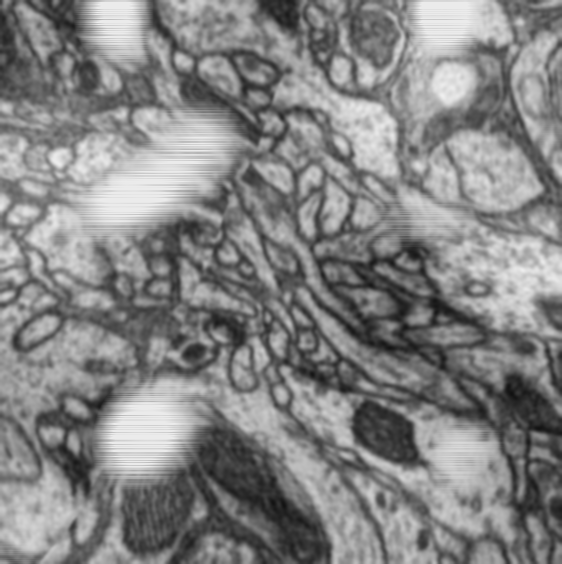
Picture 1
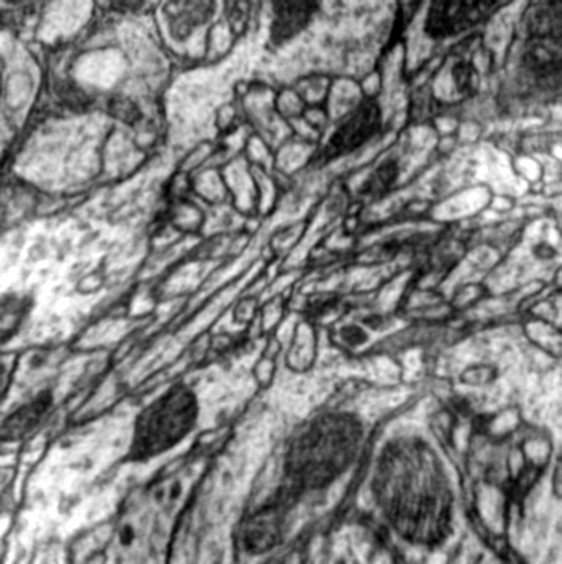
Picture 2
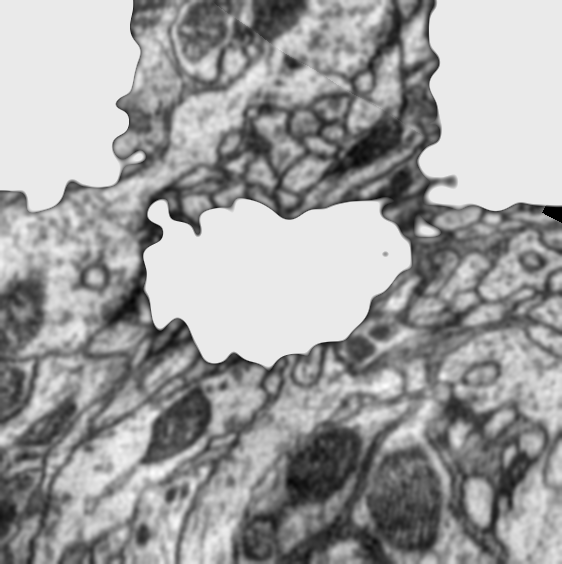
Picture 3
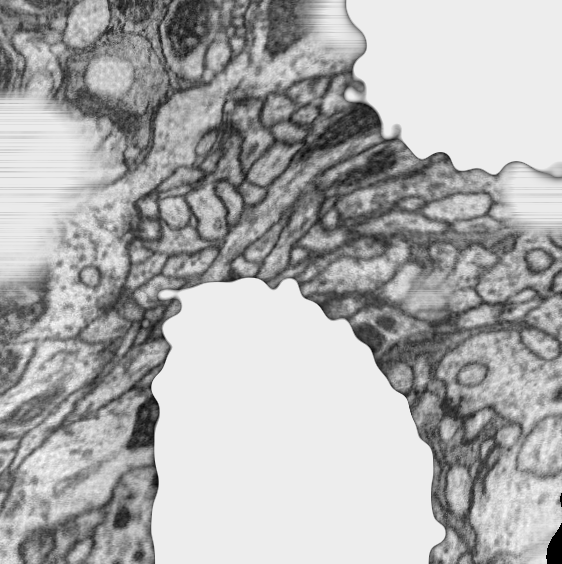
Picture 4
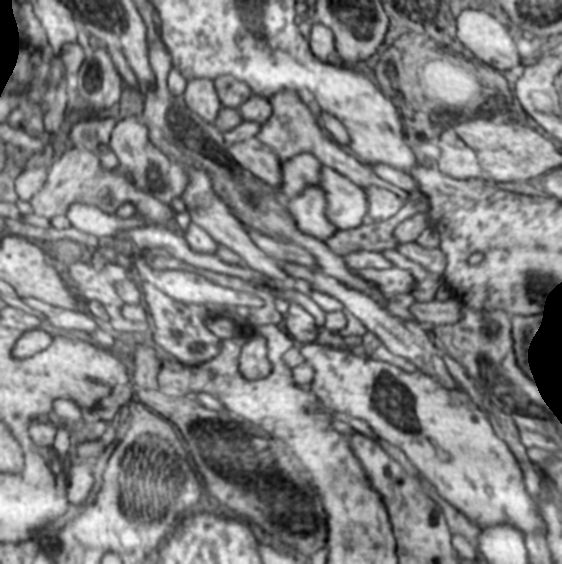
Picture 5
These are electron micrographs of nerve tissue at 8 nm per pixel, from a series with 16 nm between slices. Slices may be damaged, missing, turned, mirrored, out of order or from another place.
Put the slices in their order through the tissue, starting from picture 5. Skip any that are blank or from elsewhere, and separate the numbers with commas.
5, 1, 2, 3, 4

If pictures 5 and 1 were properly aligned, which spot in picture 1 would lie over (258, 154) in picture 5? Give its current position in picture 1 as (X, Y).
(276, 167)

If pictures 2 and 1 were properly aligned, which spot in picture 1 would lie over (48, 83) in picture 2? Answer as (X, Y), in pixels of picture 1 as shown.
(503, 88)

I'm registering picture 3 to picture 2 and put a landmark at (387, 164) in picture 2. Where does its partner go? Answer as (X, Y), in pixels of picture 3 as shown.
(401, 176)

